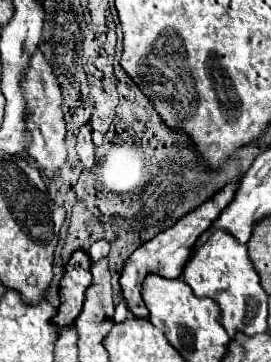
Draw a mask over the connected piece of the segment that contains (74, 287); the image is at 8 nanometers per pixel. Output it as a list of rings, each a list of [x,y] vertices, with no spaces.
[[[77,249],[71,255],[69,263],[65,265],[63,279],[59,283],[61,305],[57,309],[57,317],[53,319],[53,321],[57,321],[59,327],[73,325],[77,313],[81,311],[85,289],[87,289],[89,283],[91,283],[91,259],[89,259],[89,253],[83,251],[83,249]]]

